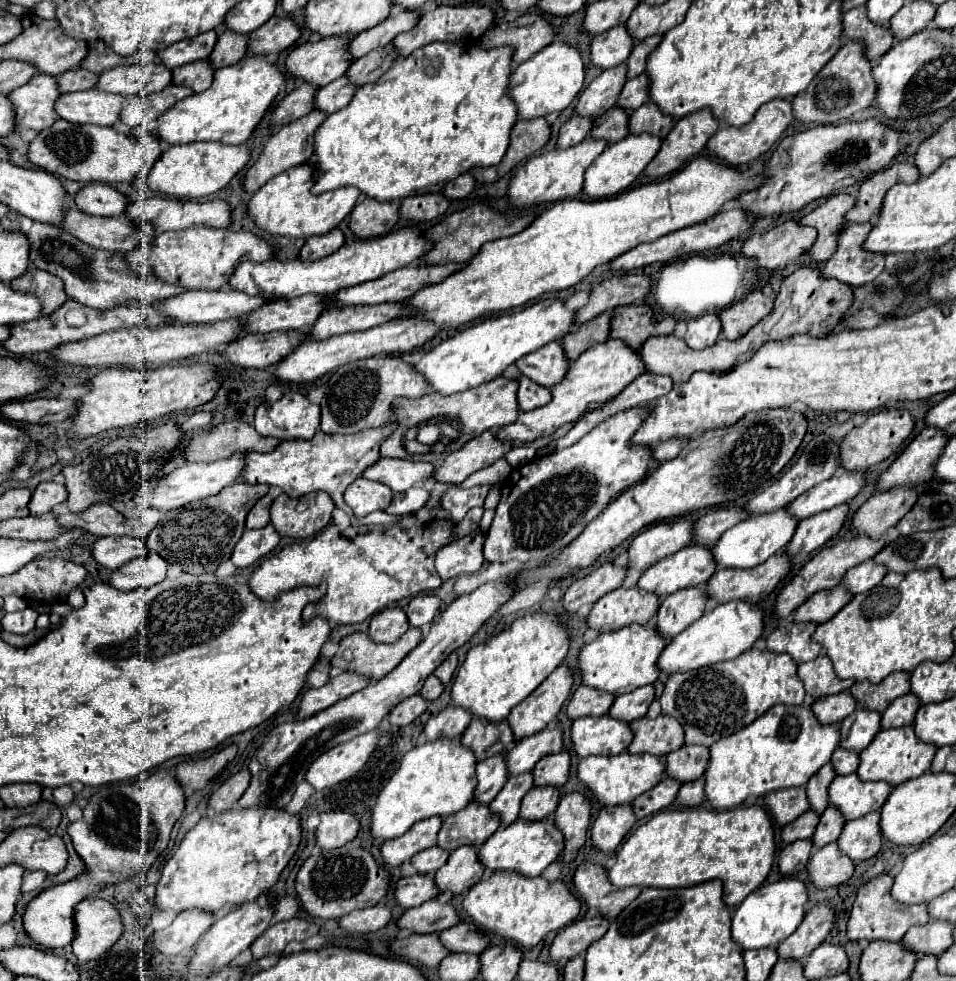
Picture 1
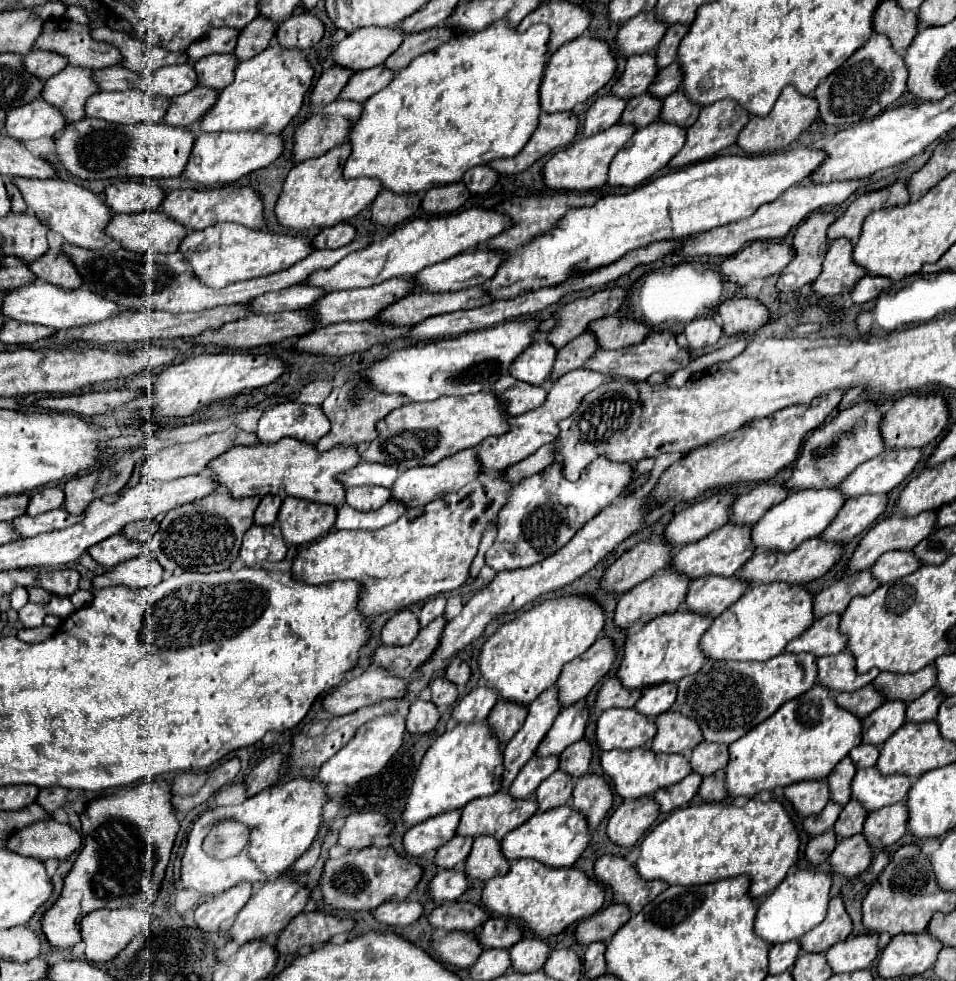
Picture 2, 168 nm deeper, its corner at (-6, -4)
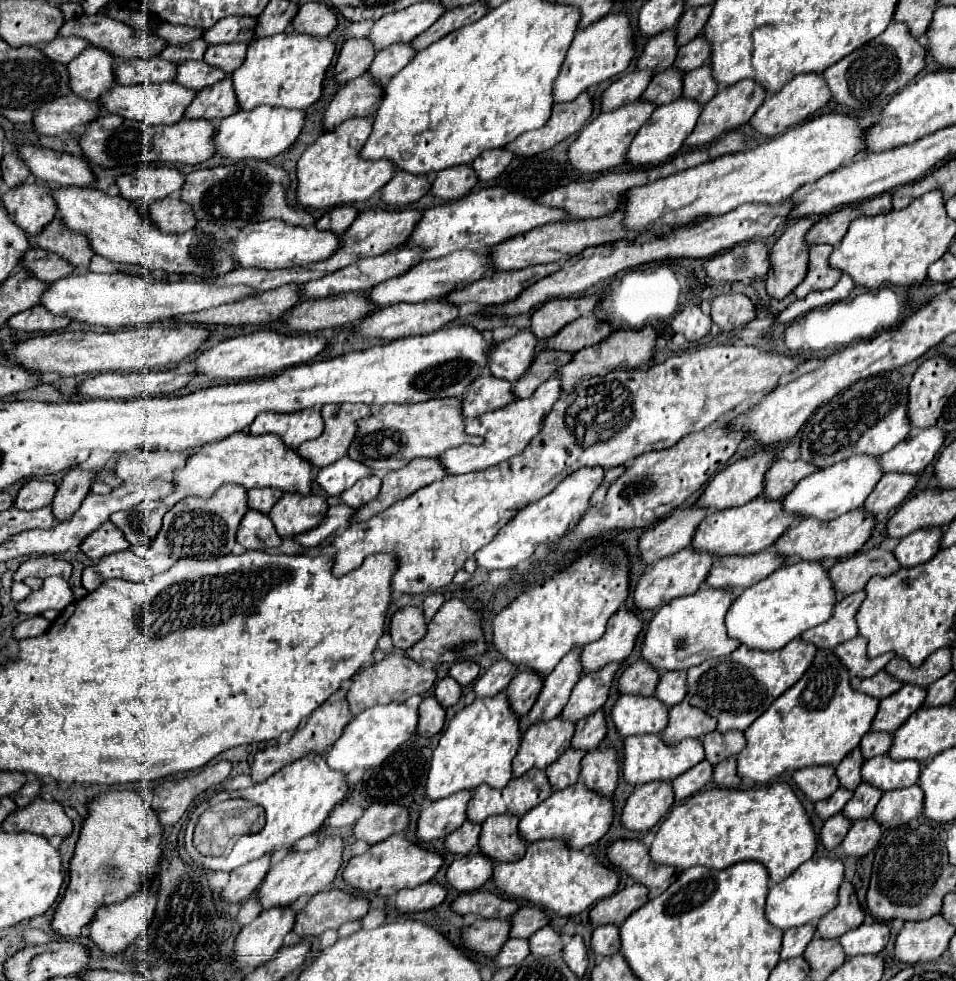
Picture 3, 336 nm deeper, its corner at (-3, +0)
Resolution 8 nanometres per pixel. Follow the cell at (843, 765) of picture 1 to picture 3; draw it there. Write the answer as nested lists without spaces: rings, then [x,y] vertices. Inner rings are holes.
[[[867,732],[859,746],[863,748],[863,756],[871,758],[871,756],[889,752],[891,742],[893,742],[893,734],[889,734],[889,732]]]

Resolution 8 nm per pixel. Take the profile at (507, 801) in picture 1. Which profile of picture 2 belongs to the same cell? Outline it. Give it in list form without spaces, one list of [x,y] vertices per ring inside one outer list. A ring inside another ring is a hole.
[[[532,756],[526,766],[520,770],[516,780],[510,786],[510,796],[516,800],[524,800],[536,792],[536,788],[558,770],[558,756],[554,758],[536,758]]]

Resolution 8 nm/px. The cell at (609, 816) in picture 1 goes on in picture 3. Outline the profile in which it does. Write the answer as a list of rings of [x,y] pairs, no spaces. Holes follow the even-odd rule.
[[[649,782],[639,786],[627,800],[621,822],[629,830],[647,832],[651,830],[675,804],[671,782]]]

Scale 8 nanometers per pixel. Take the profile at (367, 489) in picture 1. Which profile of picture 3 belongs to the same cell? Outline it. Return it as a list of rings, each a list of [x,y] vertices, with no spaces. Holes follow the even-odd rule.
[[[371,474],[371,476],[357,480],[349,490],[345,490],[341,494],[341,500],[351,508],[359,508],[367,504],[369,500],[373,500],[379,494],[379,488],[381,488],[381,478]]]

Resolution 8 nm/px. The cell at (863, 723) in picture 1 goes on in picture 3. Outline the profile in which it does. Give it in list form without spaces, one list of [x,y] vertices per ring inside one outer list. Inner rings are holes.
[[[905,684],[899,692],[893,696],[887,696],[879,704],[879,712],[873,720],[871,730],[875,732],[895,732],[915,710],[919,710],[925,702],[927,688],[915,686],[915,684]]]

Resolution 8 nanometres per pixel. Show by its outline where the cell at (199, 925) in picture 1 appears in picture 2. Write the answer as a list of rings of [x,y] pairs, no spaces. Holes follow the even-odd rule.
[[[238,884],[238,888],[230,888],[230,892],[222,892],[222,896],[208,898],[202,902],[196,912],[196,928],[200,932],[216,932],[234,922],[234,916],[248,902],[252,894],[252,884]]]

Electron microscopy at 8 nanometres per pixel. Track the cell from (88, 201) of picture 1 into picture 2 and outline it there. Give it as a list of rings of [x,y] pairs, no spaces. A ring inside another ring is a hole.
[[[114,182],[104,190],[104,204],[114,214],[136,214],[146,210],[158,210],[164,192],[156,184],[142,182]]]

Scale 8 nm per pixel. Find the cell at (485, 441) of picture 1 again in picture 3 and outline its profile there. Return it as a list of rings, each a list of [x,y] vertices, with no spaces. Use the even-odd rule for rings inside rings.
[[[435,458],[411,460],[401,470],[385,474],[379,496],[373,498],[369,504],[363,504],[361,508],[357,508],[351,522],[363,522],[369,516],[375,516],[375,514],[383,512],[395,500],[403,500],[409,494],[417,492],[419,488],[423,488],[423,486],[427,486],[427,484],[431,484],[435,480],[441,480],[443,476],[445,476],[445,472],[443,472],[441,464],[435,462]]]

